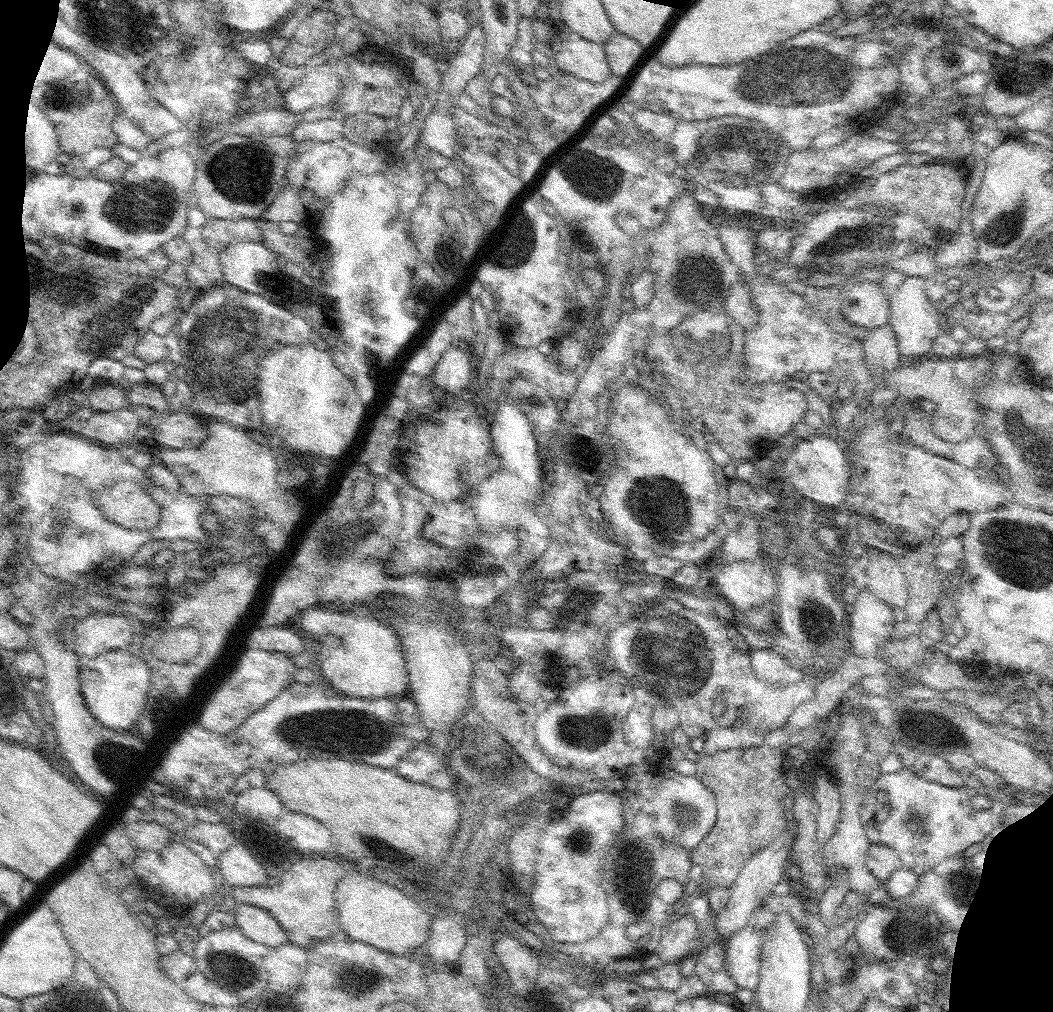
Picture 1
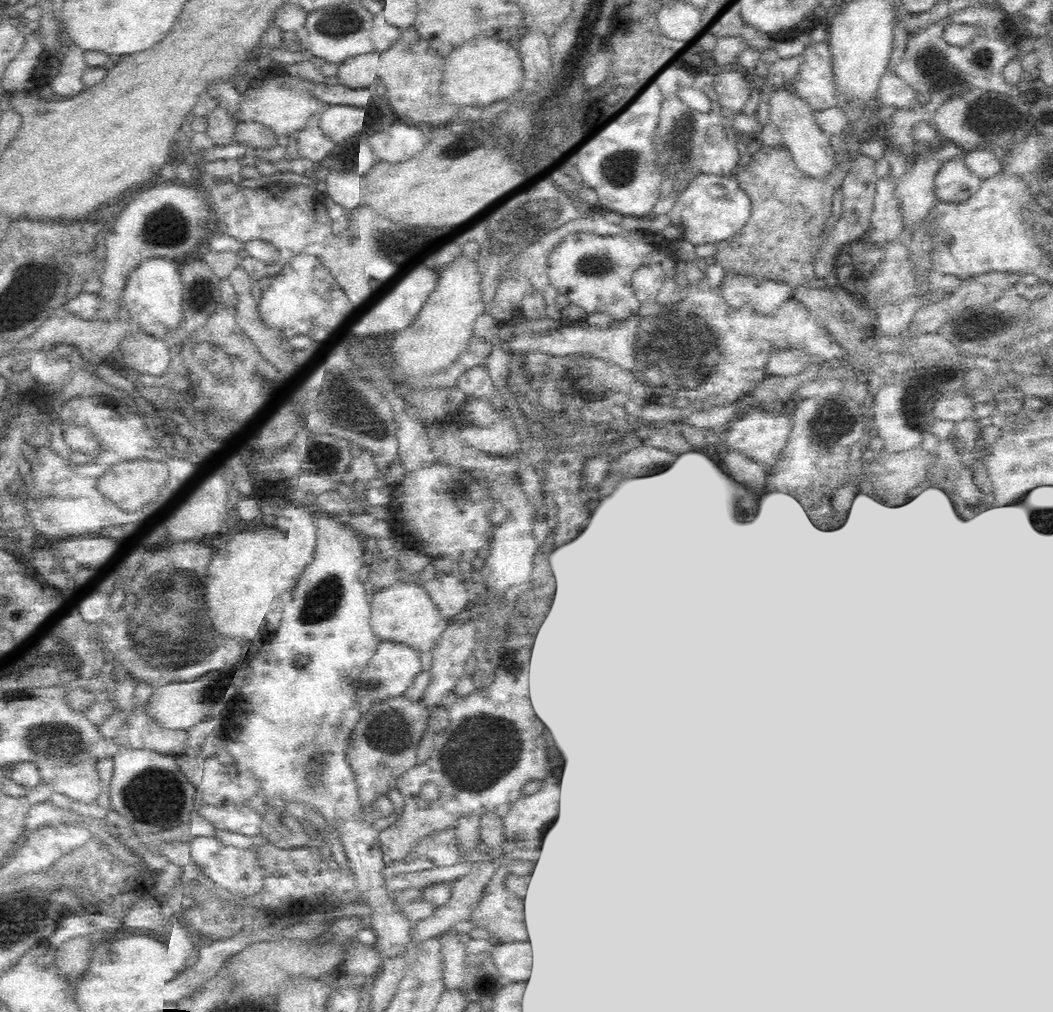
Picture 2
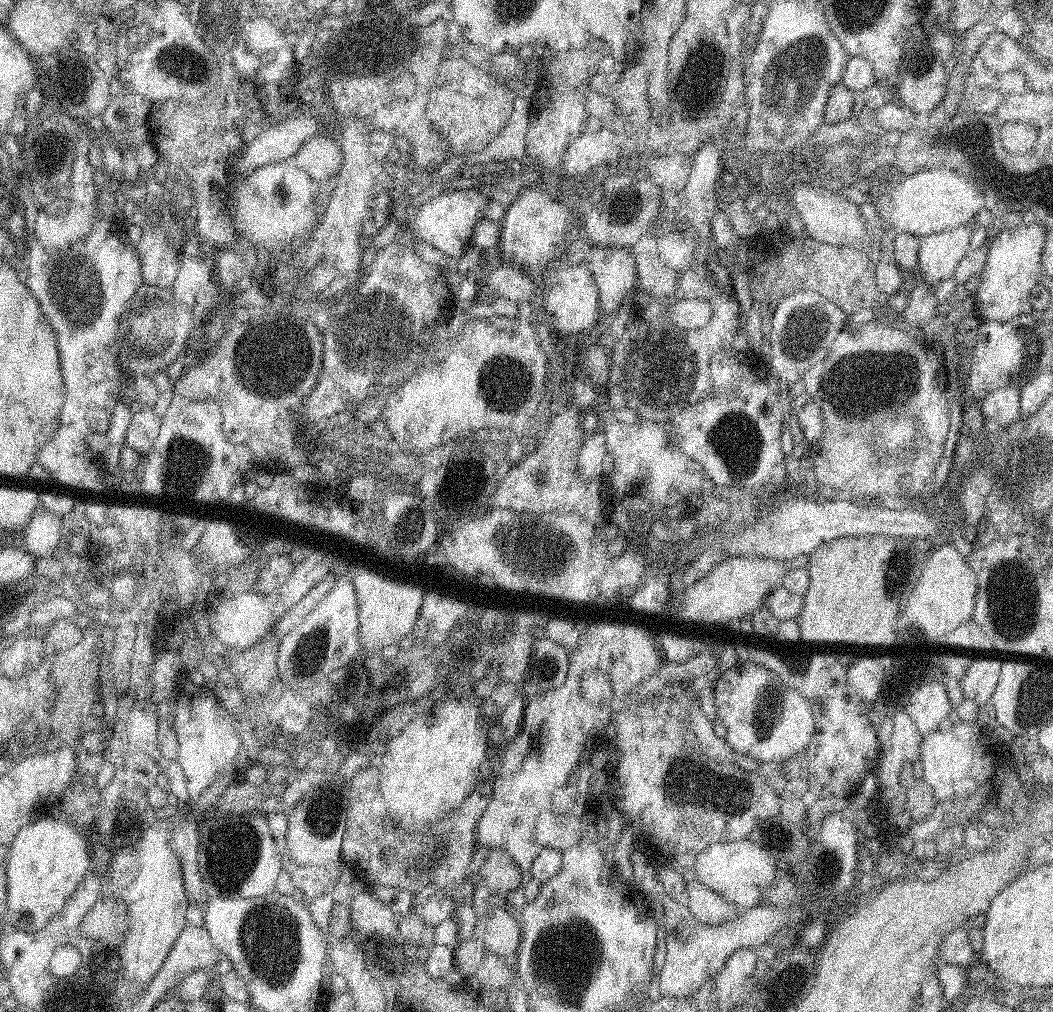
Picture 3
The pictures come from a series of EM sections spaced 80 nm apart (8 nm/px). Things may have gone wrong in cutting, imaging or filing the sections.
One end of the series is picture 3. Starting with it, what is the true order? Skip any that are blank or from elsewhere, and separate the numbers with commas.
3, 1, 2

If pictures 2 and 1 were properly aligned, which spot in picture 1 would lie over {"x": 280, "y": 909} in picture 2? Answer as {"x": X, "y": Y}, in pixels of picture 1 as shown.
{"x": 374, "y": 51}

